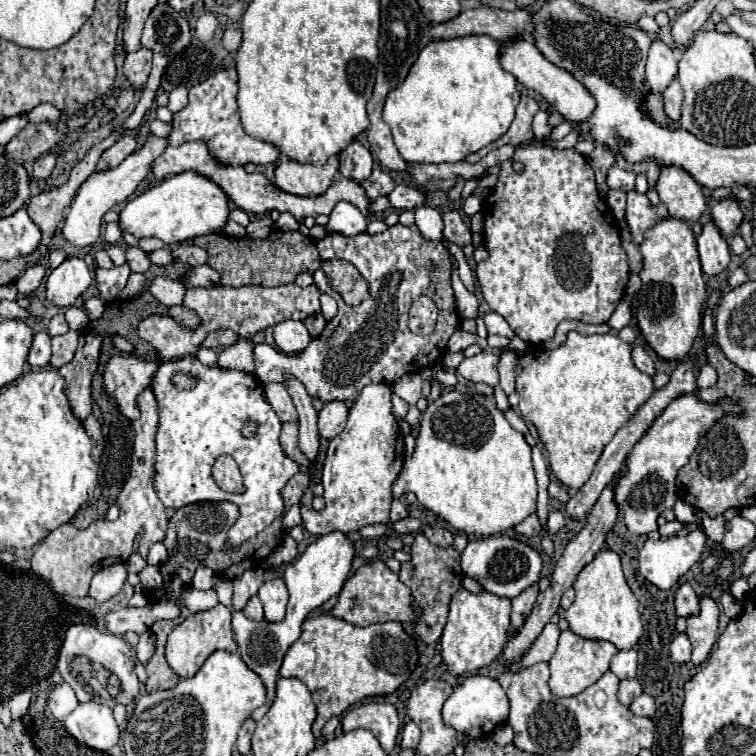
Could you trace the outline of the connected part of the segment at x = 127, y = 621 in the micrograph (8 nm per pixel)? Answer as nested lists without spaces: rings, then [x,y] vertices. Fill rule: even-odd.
[[[147,604],[145,608],[123,606],[121,610],[105,614],[105,626],[109,632],[117,636],[123,636],[129,630],[143,634],[155,620],[175,618],[177,614],[179,614],[177,604]]]

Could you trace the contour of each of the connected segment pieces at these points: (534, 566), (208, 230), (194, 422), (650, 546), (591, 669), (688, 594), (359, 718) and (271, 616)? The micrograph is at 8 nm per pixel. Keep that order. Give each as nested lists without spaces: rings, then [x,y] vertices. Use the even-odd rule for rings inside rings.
[[[495,534],[495,536],[487,536],[487,538],[469,540],[467,548],[461,554],[461,568],[467,576],[475,578],[487,592],[491,592],[495,596],[507,596],[513,600],[525,588],[539,582],[543,560],[541,560],[541,554],[535,548],[531,548],[529,544],[525,544],[517,538],[511,538],[511,536]]]
[[[187,170],[161,180],[141,196],[129,200],[119,214],[121,230],[131,232],[135,238],[155,236],[163,240],[167,246],[179,244],[195,236],[217,234],[223,230],[227,222],[229,222],[227,194],[213,180],[195,170]]]
[[[193,354],[183,356],[183,358],[172,362],[170,365],[163,362],[159,370],[153,374],[151,380],[151,390],[157,398],[159,404],[159,430],[157,430],[157,456],[155,456],[155,476],[153,476],[153,488],[163,502],[165,508],[181,508],[193,502],[203,502],[203,500],[227,500],[239,506],[239,520],[235,526],[227,532],[227,548],[237,550],[243,542],[249,538],[257,536],[261,530],[265,530],[275,518],[283,514],[283,498],[281,498],[281,488],[287,484],[289,478],[293,478],[299,472],[299,464],[289,460],[281,446],[279,446],[279,432],[281,432],[281,422],[273,410],[273,406],[267,402],[265,392],[263,392],[263,382],[259,378],[253,378],[253,374],[241,372],[241,370],[225,370],[221,366],[205,366],[201,364]],[[181,372],[188,376],[199,378],[197,386],[191,392],[179,392],[171,384],[171,374]],[[253,418],[257,420],[257,436],[255,438],[243,438],[241,436],[241,424],[243,420]],[[231,454],[233,460],[241,466],[243,474],[243,484],[245,492],[241,494],[229,494],[223,492],[211,478],[211,468],[213,462],[223,456]]]
[[[697,528],[687,536],[649,538],[639,554],[639,570],[659,590],[671,590],[695,564],[695,538],[705,538]]]
[[[571,630],[561,632],[557,652],[549,660],[549,668],[551,668],[549,688],[551,688],[551,692],[555,696],[559,696],[559,698],[565,698],[565,696],[569,698],[569,696],[581,694],[585,688],[595,684],[609,670],[609,662],[611,662],[611,658],[615,654],[617,654],[617,648],[611,642],[605,642],[605,640],[585,640],[585,638],[575,636]]]
[[[683,584],[677,590],[677,594],[675,594],[675,610],[677,610],[677,616],[683,616],[683,618],[699,614],[699,598],[697,598],[695,590],[689,584]]]
[[[365,702],[351,708],[343,718],[343,732],[355,728],[367,728],[381,742],[385,752],[391,752],[399,734],[399,714],[393,704],[387,702]]]
[[[277,576],[273,580],[267,580],[259,588],[259,600],[263,602],[263,608],[265,608],[265,620],[271,620],[271,622],[283,620],[285,608],[289,602],[289,592],[283,578]]]

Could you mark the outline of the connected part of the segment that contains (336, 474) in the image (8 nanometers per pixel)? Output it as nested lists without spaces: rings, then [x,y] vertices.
[[[369,384],[353,402],[345,430],[329,442],[323,464],[325,508],[321,512],[303,508],[303,526],[315,536],[325,536],[331,532],[351,534],[363,526],[387,522],[393,502],[391,486],[403,468],[403,460],[405,442],[391,412],[391,388],[387,384]]]

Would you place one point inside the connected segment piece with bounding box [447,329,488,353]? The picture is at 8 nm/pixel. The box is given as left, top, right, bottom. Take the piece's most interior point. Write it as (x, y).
(460, 340)

